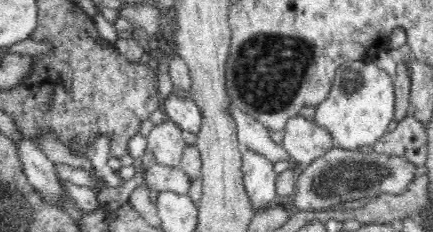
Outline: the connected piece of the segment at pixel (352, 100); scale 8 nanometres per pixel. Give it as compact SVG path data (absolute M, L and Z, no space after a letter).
M376 60L342 64L336 71L330 96L316 105L314 123L328 131L334 146L340 149L374 146L375 141L387 133L394 119L396 96L393 84L388 71L380 68Z

